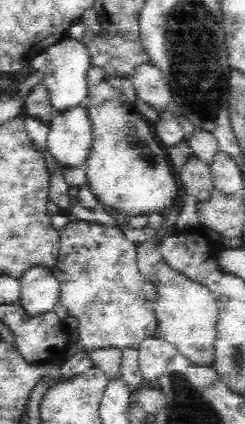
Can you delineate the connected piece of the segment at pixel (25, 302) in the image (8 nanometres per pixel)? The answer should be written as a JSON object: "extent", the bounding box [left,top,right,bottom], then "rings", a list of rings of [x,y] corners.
{"extent":[18,266,60,316],"rings":[[[34,266],[20,276],[20,284],[22,294],[18,302],[30,316],[48,314],[60,302],[60,280],[52,268]]]}

